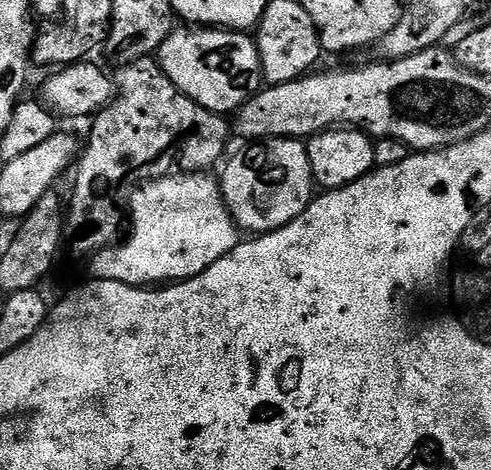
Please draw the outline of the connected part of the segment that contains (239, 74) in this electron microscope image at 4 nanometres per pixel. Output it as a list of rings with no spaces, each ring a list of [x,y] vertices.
[[[177,27],[157,50],[155,60],[183,95],[209,113],[236,114],[263,88],[260,52],[256,40],[245,31],[230,31],[224,27]]]

